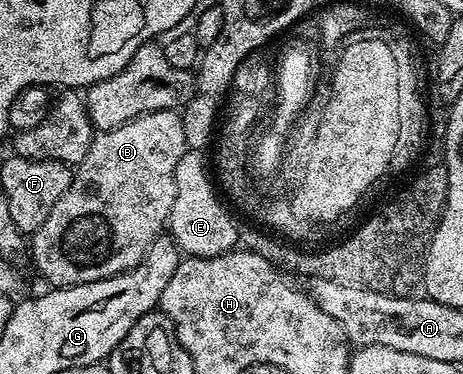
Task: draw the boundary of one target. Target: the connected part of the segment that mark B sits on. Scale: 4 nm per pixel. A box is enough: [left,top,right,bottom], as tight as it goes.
[30,108,185,288]

